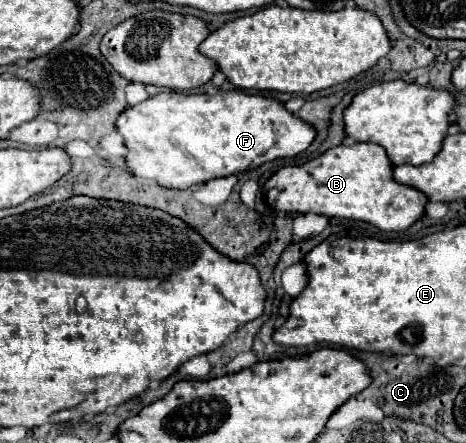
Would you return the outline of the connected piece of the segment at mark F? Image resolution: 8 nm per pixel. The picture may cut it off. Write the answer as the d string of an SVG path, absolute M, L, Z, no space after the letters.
M240 90L212 96L160 92L126 108L116 120L116 130L124 138L130 172L174 190L246 172L276 158L296 156L312 144L316 134L310 124L286 112L278 100Z

